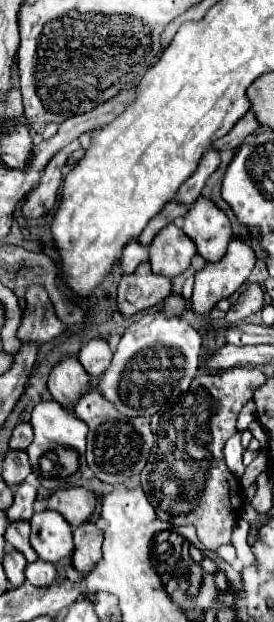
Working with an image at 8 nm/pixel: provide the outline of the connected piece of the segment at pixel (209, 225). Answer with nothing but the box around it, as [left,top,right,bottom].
[182,196,232,262]

